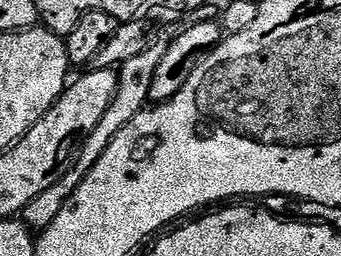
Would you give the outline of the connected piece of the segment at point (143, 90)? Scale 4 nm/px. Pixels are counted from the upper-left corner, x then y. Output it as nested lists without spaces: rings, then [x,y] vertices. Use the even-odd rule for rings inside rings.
[[[160,27],[159,32],[149,42],[149,46],[145,46],[145,50],[141,50],[141,54],[137,54],[137,58],[129,58],[129,62],[125,62],[118,69],[119,88],[109,102],[109,110],[105,110],[105,114],[101,114],[101,122],[97,122],[97,126],[93,126],[90,134],[83,139],[74,164],[71,165],[68,172],[63,173],[60,180],[53,182],[53,186],[49,186],[49,190],[37,194],[37,198],[33,198],[33,202],[29,202],[29,206],[23,208],[21,220],[28,229],[42,230],[51,225],[53,218],[57,218],[57,214],[61,214],[61,210],[67,205],[67,200],[73,198],[77,186],[81,186],[81,182],[87,177],[87,172],[99,161],[101,154],[105,154],[109,142],[113,138],[117,138],[117,134],[121,134],[123,127],[129,122],[133,122],[133,118],[137,118],[137,114],[148,107],[151,100],[151,83],[157,74],[157,66],[161,66],[161,58],[165,58],[176,35],[174,27]]]

